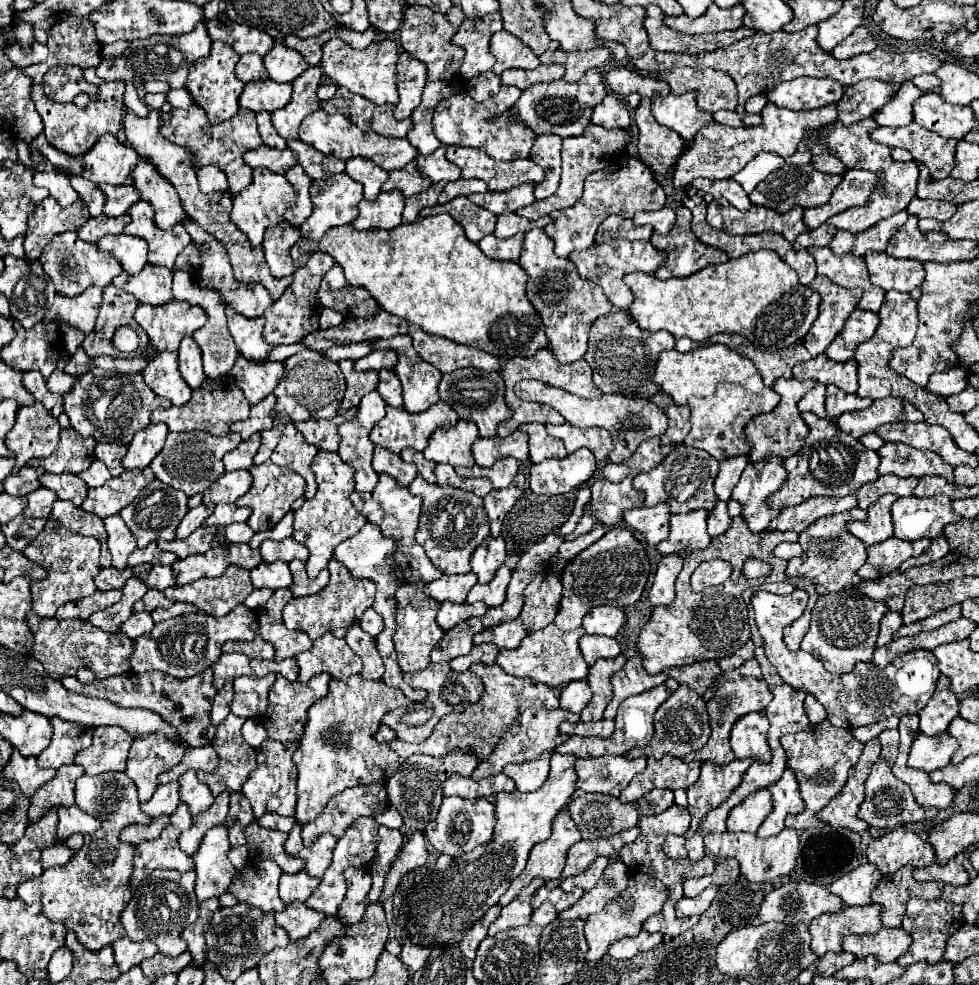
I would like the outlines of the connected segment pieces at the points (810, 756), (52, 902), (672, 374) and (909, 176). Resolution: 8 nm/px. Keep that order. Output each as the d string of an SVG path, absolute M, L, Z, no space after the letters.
M823 721L819 725L811 725L807 731L787 735L781 739L781 745L787 753L787 765L795 771L801 797L805 801L805 811L799 815L789 815L785 819L785 825L795 831L805 831L809 827L823 827L825 823L817 819L817 813L827 805L845 785L847 771L855 765L857 757L863 751L863 743L859 743L849 729L835 727L829 721Z
M103 773L99 777L81 775L75 787L75 803L81 811L93 815L101 821L99 831L95 831L91 841L85 841L81 851L76 852L67 865L53 867L43 871L39 879L21 883L17 897L25 903L41 903L43 915L49 921L63 923L67 931L73 931L77 939L89 949L99 951L105 945L115 943L125 937L125 931L119 923L123 907L129 903L131 891L131 873L133 873L133 855L135 847L123 843L119 833L133 823L151 823L147 815L139 809L137 787L127 779L125 773Z
M709 345L689 353L675 349L663 351L657 359L653 379L675 403L687 403L691 407L691 431L683 443L707 451L717 461L747 455L749 447L743 439L743 423L757 413L771 413L779 405L779 395L763 385L753 361L725 345Z
M861 119L855 121L851 125L829 125L827 127L827 145L835 151L835 155L839 155L843 159L843 163L847 167L863 167L864 170L873 171L879 181L875 185L875 189L869 195L869 201L861 207L851 207L839 215L833 215L831 219L827 219L827 223L835 225L841 231L849 231L849 233L861 233L867 231L871 225L879 223L881 219L891 217L897 211L903 211L909 201L915 197L915 185L917 185L917 177L919 177L919 169L915 163L897 163L891 159L891 147L875 143L869 139L869 129L875 127L875 121L871 119Z

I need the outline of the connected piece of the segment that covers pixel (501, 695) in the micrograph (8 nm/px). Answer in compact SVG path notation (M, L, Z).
M473 663L471 671L481 677L485 691L481 699L467 709L464 713L450 713L438 722L427 741L421 743L403 743L399 739L391 741L389 747L401 757L409 757L413 753L425 753L425 755L435 755L435 757L445 757L449 751L467 751L475 755L479 761L487 759L505 731L509 731L513 719L529 709L529 707L545 707L545 709L557 709L559 707L559 697L555 691L535 679L525 679L525 677L513 677L507 675L499 665L483 665L483 663Z

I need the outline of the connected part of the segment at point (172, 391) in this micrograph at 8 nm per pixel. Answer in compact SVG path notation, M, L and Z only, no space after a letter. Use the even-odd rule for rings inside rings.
M149 347L141 353L143 357L151 359L147 371L143 371L145 383L161 397L169 399L173 405L185 405L191 399L191 387L183 381L177 369L177 353L169 351L155 351Z

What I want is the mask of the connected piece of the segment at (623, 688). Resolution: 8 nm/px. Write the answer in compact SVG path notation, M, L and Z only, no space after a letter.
M641 655L631 657L625 667L621 671L617 671L611 677L613 683L613 699L605 709L605 719L615 719L617 707L631 695L639 695L647 689L653 689L657 685L661 685L667 679L665 673L657 673L657 675L649 675L645 671L645 667L641 665Z

